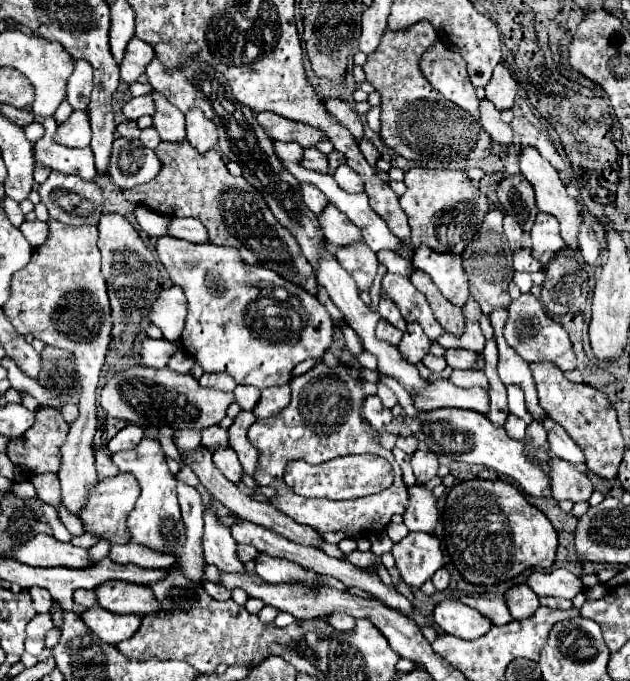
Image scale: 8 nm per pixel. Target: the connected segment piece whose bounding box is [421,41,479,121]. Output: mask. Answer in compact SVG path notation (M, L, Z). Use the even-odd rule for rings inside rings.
M437 41L421 57L421 71L445 99L453 101L479 121L479 99L475 95L475 87L469 81L461 55L451 53L451 49Z

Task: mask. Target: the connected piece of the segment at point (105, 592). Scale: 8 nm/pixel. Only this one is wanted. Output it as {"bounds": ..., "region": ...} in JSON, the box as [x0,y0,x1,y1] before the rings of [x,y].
{"bounds":[95,581,159,615],"region":[[[107,581],[95,589],[99,605],[113,613],[135,613],[149,615],[159,613],[159,607],[153,591],[147,585],[127,583],[127,581]]]}

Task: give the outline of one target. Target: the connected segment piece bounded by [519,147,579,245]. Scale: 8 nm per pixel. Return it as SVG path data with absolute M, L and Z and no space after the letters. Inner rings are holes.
M523 147L521 153L519 153L519 165L521 165L521 175L533 185L535 189L535 203L537 203L537 209L543 211L543 213L551 213L553 217L557 217L559 225L561 225L561 237L567 245L573 245L577 241L577 235L579 235L579 211L577 211L577 201L571 199L565 191L565 185L563 181L559 179L559 173L557 169L539 155L537 149L533 147Z

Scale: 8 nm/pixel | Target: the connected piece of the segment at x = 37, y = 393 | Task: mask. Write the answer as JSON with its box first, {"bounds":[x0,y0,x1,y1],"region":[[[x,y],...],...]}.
{"bounds":[1,357,61,407],"region":[[[5,357],[5,359],[1,361],[1,365],[7,369],[7,373],[9,373],[7,377],[9,377],[9,381],[11,381],[11,387],[13,387],[13,389],[29,393],[29,395],[31,395],[31,397],[35,397],[41,405],[61,407],[59,399],[53,399],[53,395],[49,395],[49,393],[47,393],[47,389],[43,389],[43,387],[41,387],[33,377],[25,375],[25,373],[15,365],[15,361],[13,361],[11,357]]]}

